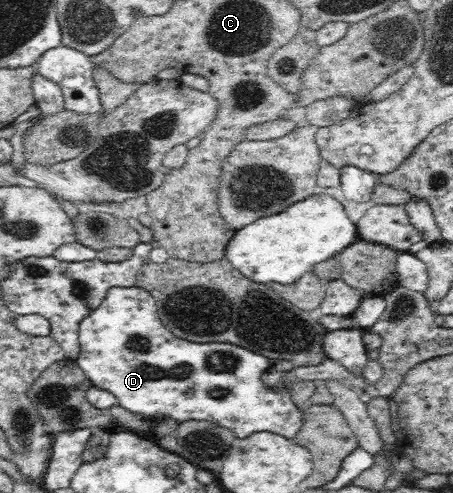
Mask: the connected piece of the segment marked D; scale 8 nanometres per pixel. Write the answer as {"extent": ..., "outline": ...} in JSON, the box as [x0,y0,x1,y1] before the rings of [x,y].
{"extent":[75,286,301,439],"outline":[[[129,286],[108,289],[106,298],[79,325],[79,346],[80,355],[75,360],[77,366],[94,386],[112,393],[119,405],[132,413],[146,417],[166,415],[178,422],[192,419],[211,421],[232,429],[238,437],[244,438],[256,431],[272,431],[293,439],[301,430],[301,408],[294,405],[289,390],[281,386],[268,388],[260,378],[273,367],[273,361],[234,344],[196,343],[176,337],[160,323],[154,297],[143,288]]]}

